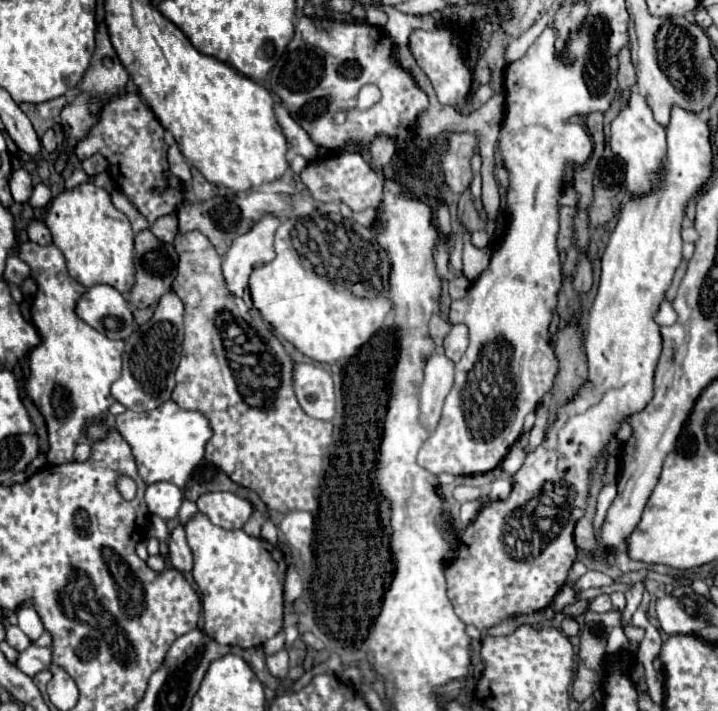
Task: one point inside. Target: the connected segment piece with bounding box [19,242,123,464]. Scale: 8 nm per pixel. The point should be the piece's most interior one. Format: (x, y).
(72, 370)

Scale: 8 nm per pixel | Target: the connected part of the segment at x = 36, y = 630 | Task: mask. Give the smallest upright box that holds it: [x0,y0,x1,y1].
[17,606,45,642]

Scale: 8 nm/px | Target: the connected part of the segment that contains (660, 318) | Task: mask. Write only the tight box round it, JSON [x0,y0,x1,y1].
[655,300,677,326]

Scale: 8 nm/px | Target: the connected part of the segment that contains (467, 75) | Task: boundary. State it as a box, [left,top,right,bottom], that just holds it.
[409,26,471,106]

